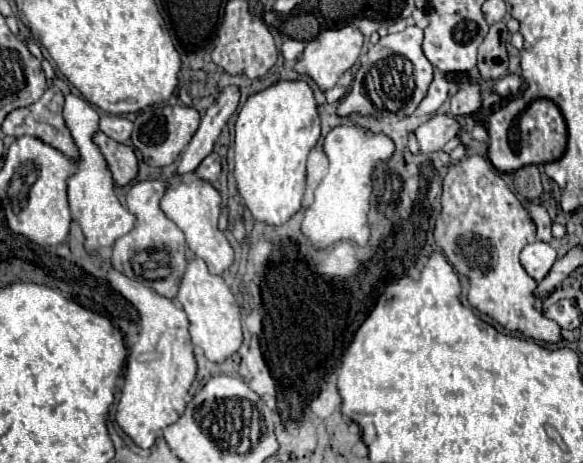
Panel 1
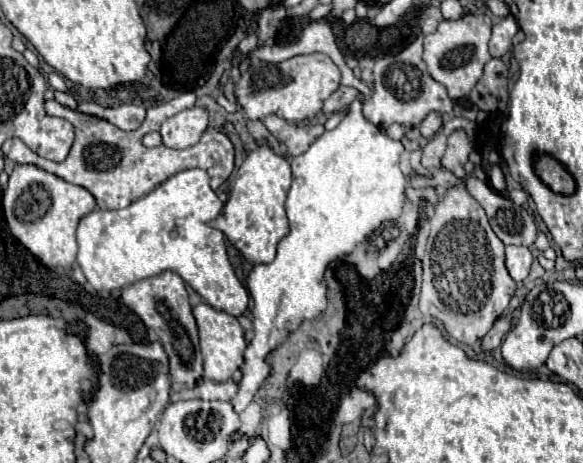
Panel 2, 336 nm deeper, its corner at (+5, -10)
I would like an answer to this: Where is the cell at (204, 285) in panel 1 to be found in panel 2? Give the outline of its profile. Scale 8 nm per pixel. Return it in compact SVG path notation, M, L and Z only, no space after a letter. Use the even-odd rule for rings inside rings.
M207 303L197 305L193 309L193 315L197 319L199 343L201 343L201 353L203 353L203 361L205 361L203 377L207 377L211 381L229 381L233 377L233 373L243 365L243 351L247 347L243 327L239 325L239 321L233 315L217 311Z

